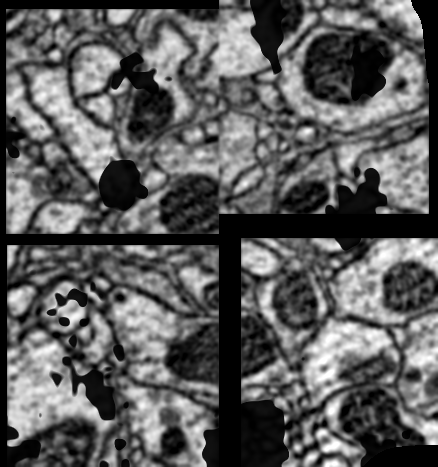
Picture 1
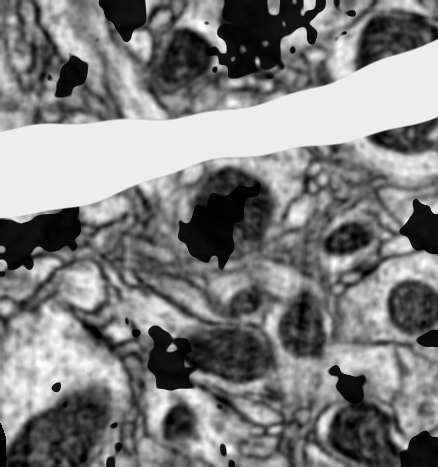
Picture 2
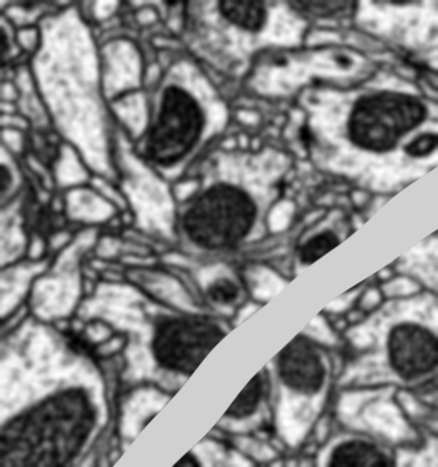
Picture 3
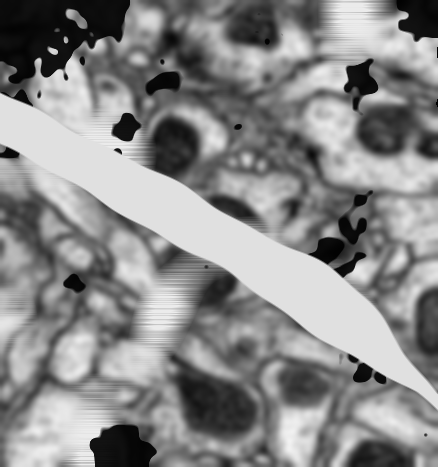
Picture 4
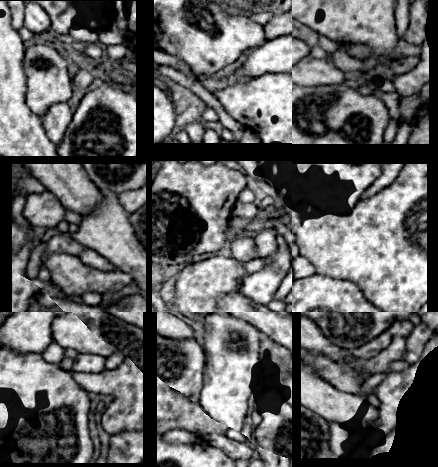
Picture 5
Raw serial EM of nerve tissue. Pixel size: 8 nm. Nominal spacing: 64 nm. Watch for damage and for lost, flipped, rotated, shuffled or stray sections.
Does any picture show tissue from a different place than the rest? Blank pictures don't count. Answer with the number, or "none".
none

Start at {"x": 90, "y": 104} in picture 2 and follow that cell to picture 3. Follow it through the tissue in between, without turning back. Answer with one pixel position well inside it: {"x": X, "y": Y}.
{"x": 98, "y": 183}

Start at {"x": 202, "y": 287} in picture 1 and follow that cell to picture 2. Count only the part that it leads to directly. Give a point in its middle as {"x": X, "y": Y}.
{"x": 244, "y": 300}

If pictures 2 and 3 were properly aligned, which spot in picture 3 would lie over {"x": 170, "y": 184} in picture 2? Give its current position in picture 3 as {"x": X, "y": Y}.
{"x": 158, "y": 198}

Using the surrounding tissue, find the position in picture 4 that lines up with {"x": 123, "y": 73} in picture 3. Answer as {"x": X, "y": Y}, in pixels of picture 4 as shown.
{"x": 117, "y": 104}

